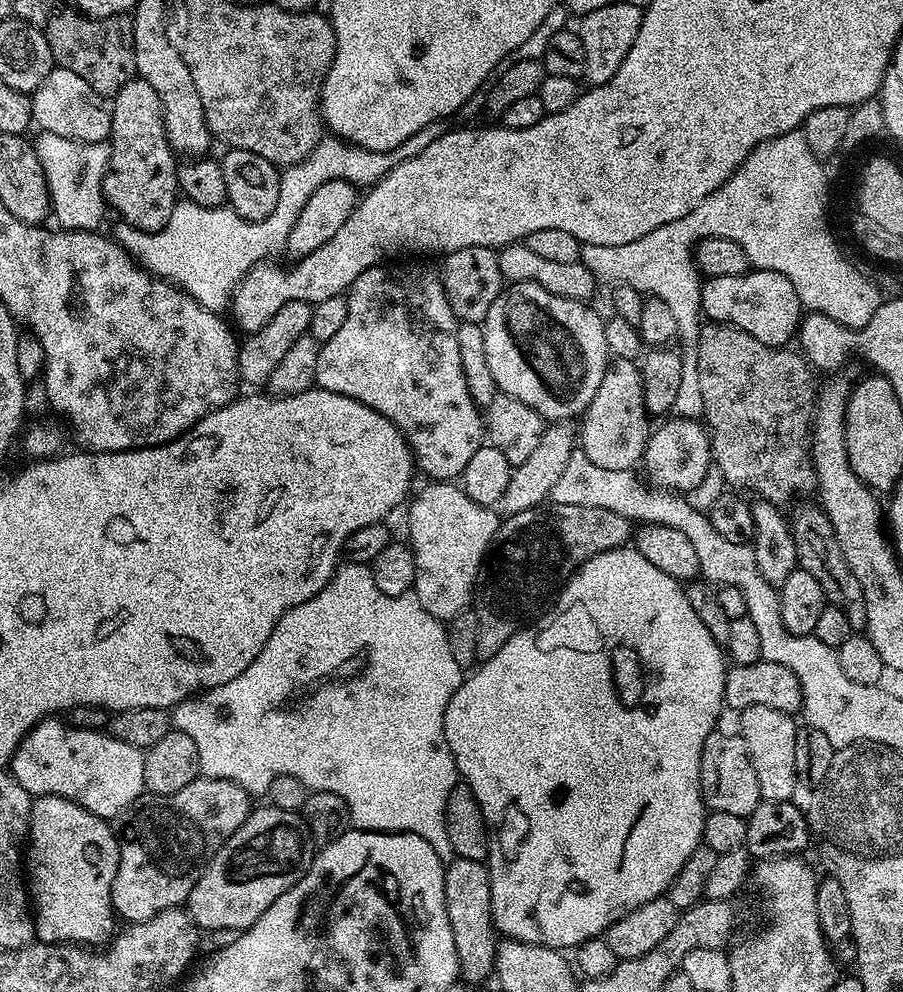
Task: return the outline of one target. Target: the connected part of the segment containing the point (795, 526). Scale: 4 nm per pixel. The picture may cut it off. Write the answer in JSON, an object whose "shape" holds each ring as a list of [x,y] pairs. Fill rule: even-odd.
{"shape":[[[797,503],[790,512],[790,527],[794,546],[796,547],[796,562],[799,568],[806,570],[822,586],[822,594],[829,605],[832,604],[844,615],[849,629],[867,629],[866,598],[862,598],[862,586],[858,586],[858,578],[854,578],[854,570],[846,563],[846,554],[842,554],[842,546],[838,546],[838,538],[830,518],[819,503]]]}

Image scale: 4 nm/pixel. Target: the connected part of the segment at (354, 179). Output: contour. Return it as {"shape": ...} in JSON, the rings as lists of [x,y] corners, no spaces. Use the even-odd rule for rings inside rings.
{"shape":[[[451,117],[436,119],[390,151],[370,151],[331,134],[325,135],[306,159],[281,171],[277,205],[269,217],[258,223],[242,219],[233,208],[227,206],[207,208],[181,199],[174,206],[166,226],[158,231],[144,232],[121,223],[114,236],[141,268],[159,279],[167,280],[169,284],[182,289],[194,302],[218,314],[229,307],[233,290],[254,265],[267,261],[273,257],[270,255],[285,249],[286,239],[298,215],[302,214],[302,207],[322,182],[344,180],[357,188],[372,187],[394,166],[417,157],[435,139],[452,131],[453,127]]]}

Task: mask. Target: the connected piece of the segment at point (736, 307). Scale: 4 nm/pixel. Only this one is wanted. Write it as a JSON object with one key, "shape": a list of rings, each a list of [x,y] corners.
{"shape":[[[760,269],[750,270],[746,275],[707,279],[701,287],[701,311],[715,323],[730,323],[776,347],[787,345],[797,335],[804,314],[790,280],[777,271]]]}

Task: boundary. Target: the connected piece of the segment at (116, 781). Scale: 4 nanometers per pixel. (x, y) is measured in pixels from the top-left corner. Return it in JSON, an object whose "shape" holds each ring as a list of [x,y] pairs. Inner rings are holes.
{"shape":[[[64,722],[45,734],[40,748],[40,731],[39,727],[28,731],[10,761],[12,777],[32,797],[44,793],[70,798],[90,814],[113,818],[127,812],[135,800],[145,795],[141,749],[118,742],[107,731],[82,730]]]}

